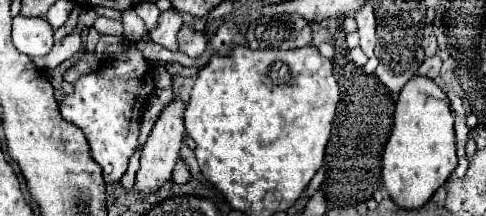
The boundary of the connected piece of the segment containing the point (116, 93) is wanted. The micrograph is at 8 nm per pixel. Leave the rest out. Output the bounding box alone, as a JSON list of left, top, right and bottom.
[59,44,155,184]

